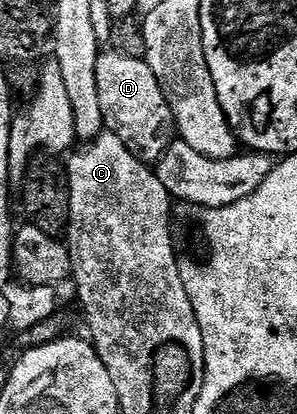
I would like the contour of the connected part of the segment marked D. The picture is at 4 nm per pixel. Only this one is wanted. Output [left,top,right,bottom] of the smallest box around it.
[97,51,176,163]

